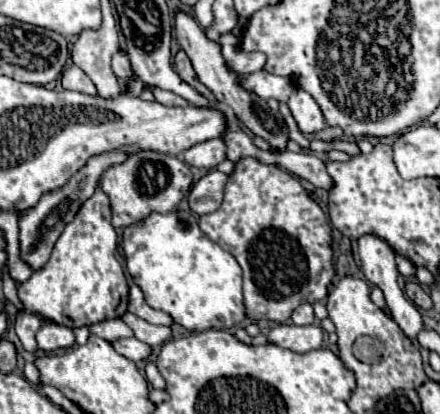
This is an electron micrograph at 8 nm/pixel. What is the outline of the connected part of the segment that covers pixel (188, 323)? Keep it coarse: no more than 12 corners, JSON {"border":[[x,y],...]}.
{"border":[[193,212],[127,226],[145,302],[187,330],[247,318],[239,262]]}

